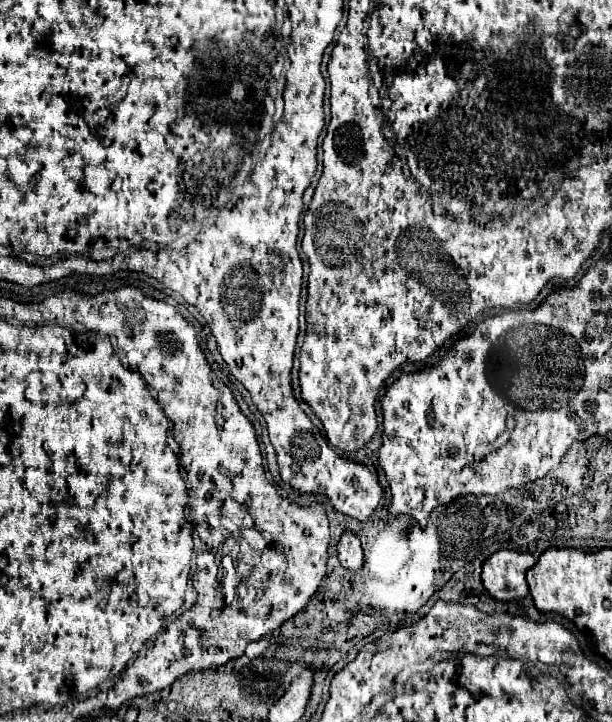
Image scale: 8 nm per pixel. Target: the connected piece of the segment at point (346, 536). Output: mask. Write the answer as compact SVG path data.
M346 530L338 542L338 560L344 568L356 572L362 570L364 566L364 554L362 554L362 546L360 540L354 532Z

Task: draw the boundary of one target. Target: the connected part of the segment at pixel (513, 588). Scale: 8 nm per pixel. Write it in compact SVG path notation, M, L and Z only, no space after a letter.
M500 550L492 554L482 566L482 582L492 598L500 602L522 600L528 596L526 572L534 566L534 558L530 554Z

